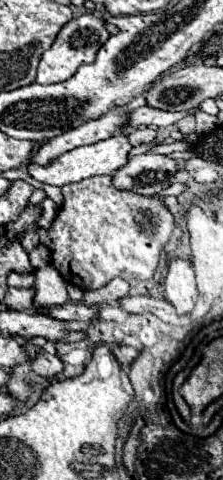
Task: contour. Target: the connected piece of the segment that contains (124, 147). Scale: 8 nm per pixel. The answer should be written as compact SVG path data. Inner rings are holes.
M115 135L115 137L109 137L109 139L93 143L93 145L75 147L75 149L63 153L63 157L55 159L47 167L29 165L29 173L37 181L63 187L63 185L69 185L69 183L79 183L79 181L83 181L87 177L93 177L93 175L111 175L111 173L115 173L117 169L121 169L129 161L129 151L131 151L131 143L127 141L127 137L125 135Z

